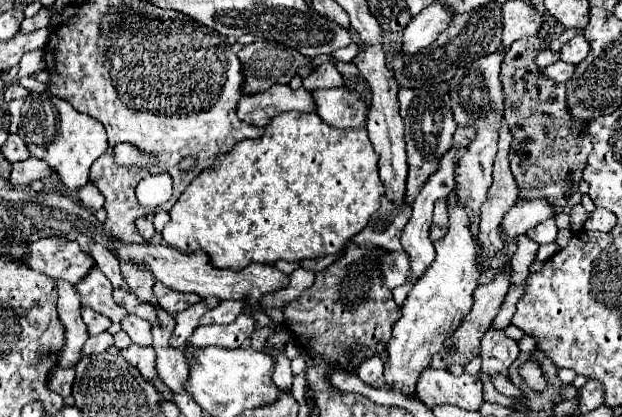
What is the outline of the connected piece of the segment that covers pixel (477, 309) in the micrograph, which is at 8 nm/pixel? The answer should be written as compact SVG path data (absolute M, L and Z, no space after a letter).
M505 265L505 267L501 269L501 273L495 277L495 281L477 287L477 291L475 291L475 295L473 295L473 297L475 297L475 303L473 303L471 311L465 315L463 323L455 329L455 333L443 343L441 351L439 351L437 355L433 355L433 361L431 361L429 367L433 367L433 369L443 369L443 367L449 365L449 363L467 365L473 357L479 355L481 337L483 337L485 331L491 327L491 321L495 319L495 315L497 315L497 311L499 311L499 307L501 307L501 301L503 301L505 293L509 291L509 275L511 275L511 267Z

